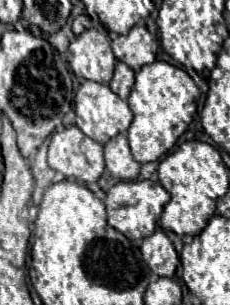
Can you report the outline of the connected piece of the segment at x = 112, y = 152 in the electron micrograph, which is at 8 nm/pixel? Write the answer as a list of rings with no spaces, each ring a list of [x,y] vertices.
[[[118,134],[104,144],[104,160],[106,170],[118,180],[136,180],[140,174],[140,164],[132,158],[124,134]]]

